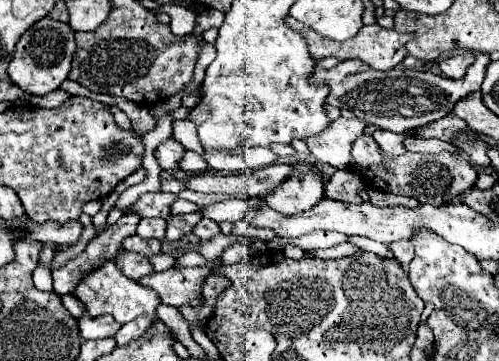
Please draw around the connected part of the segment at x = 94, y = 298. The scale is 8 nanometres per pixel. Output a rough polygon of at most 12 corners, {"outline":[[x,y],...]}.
{"outline":[[107,260],[85,274],[75,296],[93,318],[157,320],[153,290]]}

